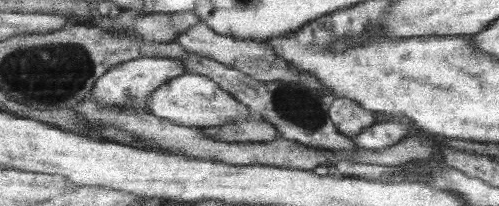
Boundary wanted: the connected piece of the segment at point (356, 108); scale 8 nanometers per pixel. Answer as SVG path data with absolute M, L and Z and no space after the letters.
M336 98L328 112L340 133L348 137L358 137L365 128L374 125L382 113L366 110L350 98Z

